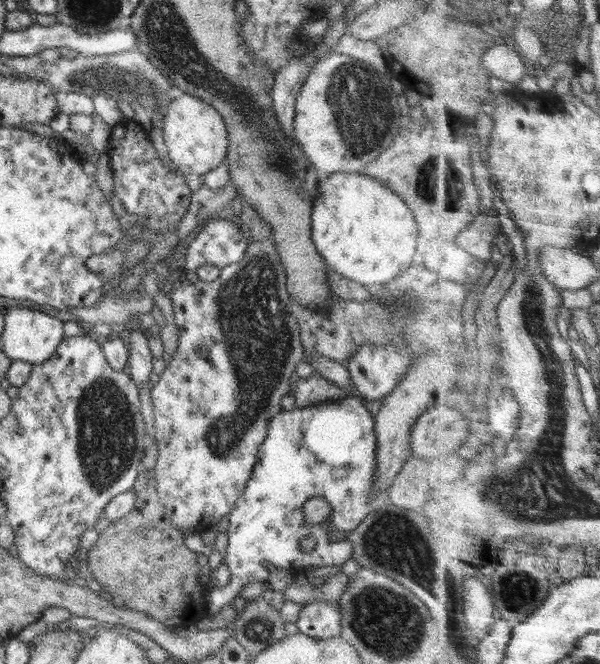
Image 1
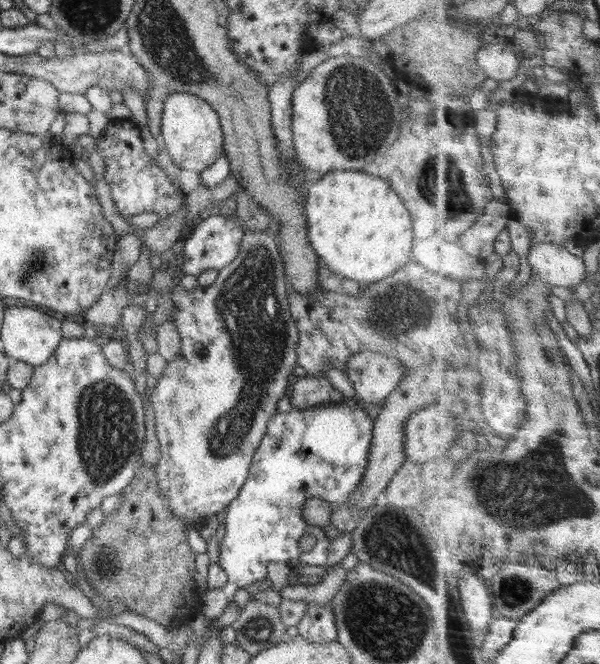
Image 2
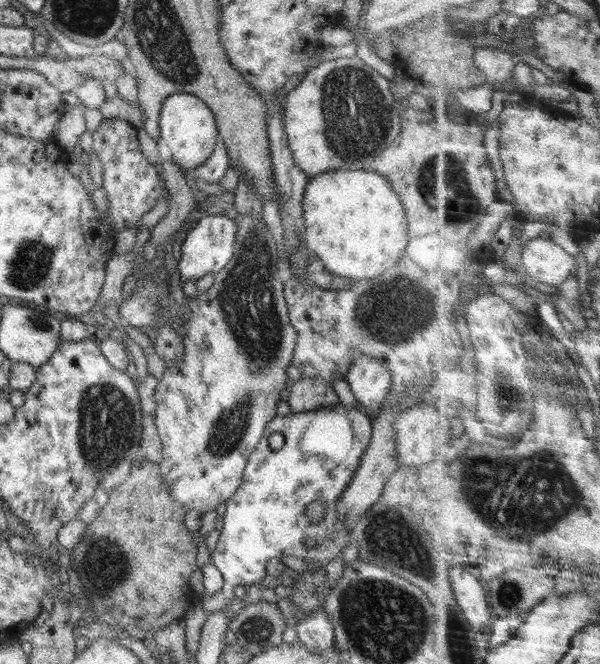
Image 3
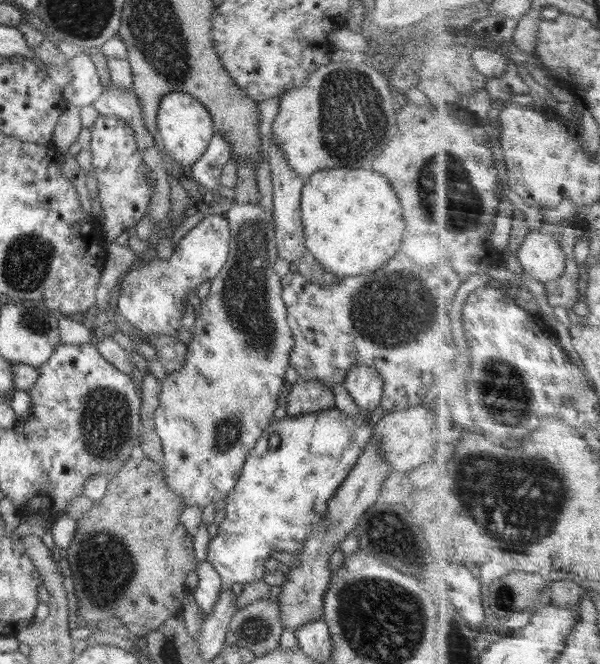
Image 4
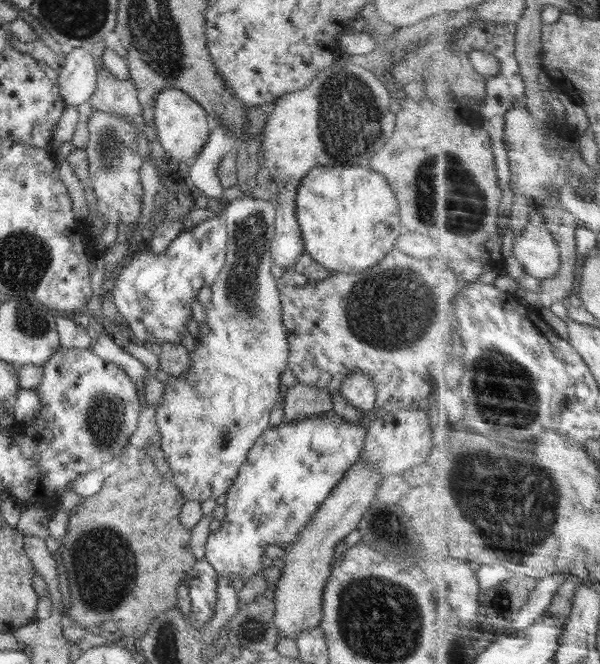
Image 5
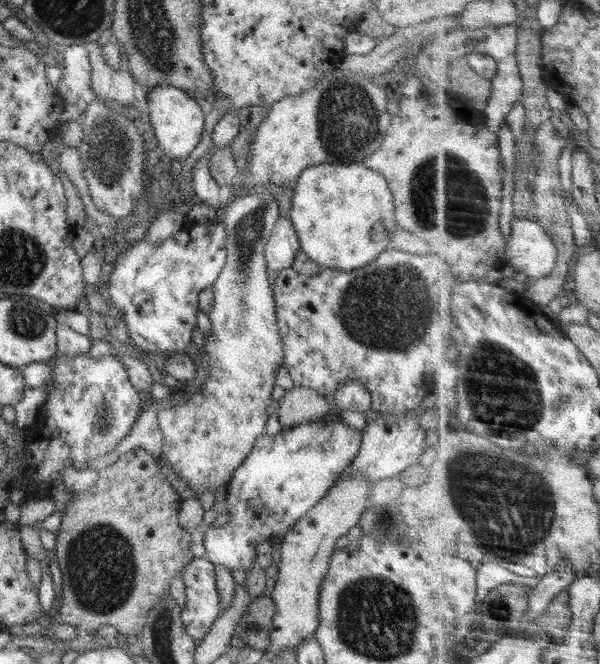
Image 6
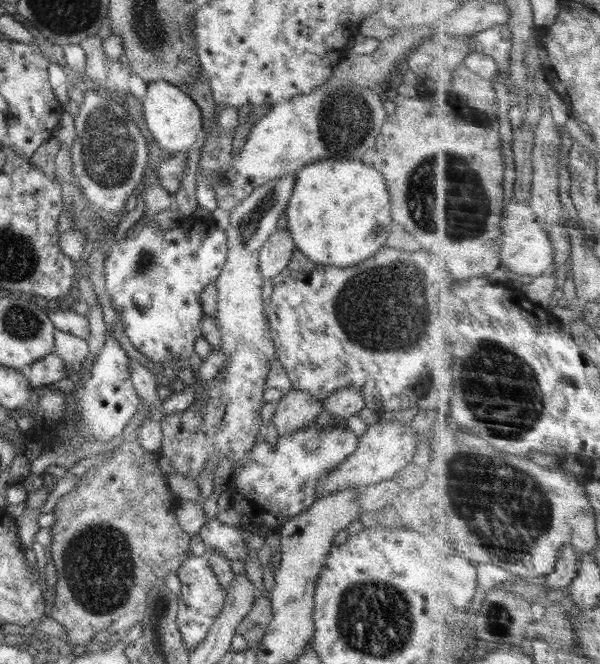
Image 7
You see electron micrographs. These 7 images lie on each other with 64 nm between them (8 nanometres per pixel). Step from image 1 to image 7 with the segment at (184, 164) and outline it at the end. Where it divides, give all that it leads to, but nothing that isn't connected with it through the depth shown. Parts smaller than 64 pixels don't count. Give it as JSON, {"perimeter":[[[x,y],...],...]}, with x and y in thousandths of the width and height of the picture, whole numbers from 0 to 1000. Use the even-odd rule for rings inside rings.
{"perimeter":[[[277,122],[248,123],[242,145],[235,149],[243,193],[257,205],[262,220],[268,220],[280,232],[307,232],[325,221],[337,208],[338,187],[333,161],[293,128]]]}

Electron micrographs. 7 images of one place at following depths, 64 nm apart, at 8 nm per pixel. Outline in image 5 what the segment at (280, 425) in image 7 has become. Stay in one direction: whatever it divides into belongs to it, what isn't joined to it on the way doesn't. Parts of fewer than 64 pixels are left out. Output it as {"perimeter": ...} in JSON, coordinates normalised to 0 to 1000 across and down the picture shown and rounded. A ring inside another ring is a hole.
{"perimeter":[[[495,577],[485,581],[467,608],[472,613],[472,636],[533,627],[555,617],[553,593],[528,581]]]}

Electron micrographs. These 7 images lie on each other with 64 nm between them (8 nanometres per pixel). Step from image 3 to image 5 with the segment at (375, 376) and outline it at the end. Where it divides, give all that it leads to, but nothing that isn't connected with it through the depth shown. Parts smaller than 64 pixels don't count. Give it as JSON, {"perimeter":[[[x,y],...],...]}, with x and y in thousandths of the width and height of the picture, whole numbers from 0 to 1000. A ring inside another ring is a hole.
{"perimeter":[[[587,560],[587,565],[570,574],[565,590],[578,605],[608,623],[615,625],[627,619],[627,584],[623,584],[617,568],[607,565],[607,562]]]}

